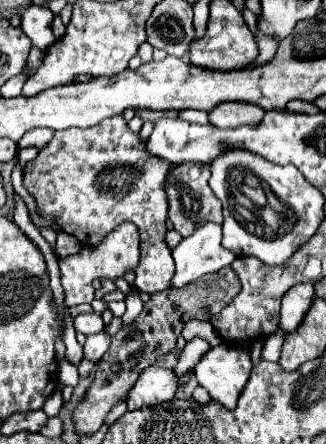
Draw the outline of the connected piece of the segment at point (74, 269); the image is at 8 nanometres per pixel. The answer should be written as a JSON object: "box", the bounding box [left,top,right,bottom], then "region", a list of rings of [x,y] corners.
{"box":[59,222,139,308],"region":[[[123,222],[113,232],[109,232],[101,240],[101,244],[89,246],[89,248],[83,246],[77,254],[71,254],[71,256],[59,260],[61,280],[63,280],[63,288],[65,288],[65,304],[69,308],[73,308],[83,302],[93,302],[93,298],[95,298],[93,282],[95,280],[123,278],[129,270],[135,270],[137,262],[139,262],[139,230],[133,222]]]}

